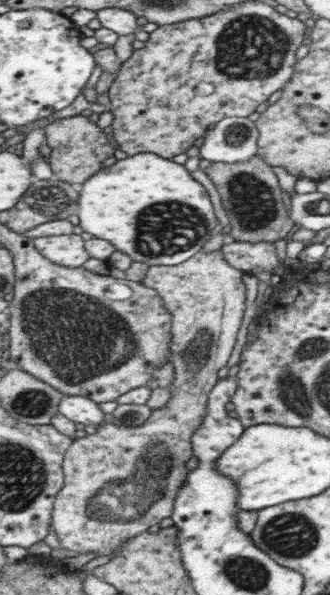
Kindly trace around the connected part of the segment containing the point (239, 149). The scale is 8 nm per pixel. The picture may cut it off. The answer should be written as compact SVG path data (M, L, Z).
M247 117L223 118L203 136L198 157L209 162L243 162L257 155L257 138L254 121Z

